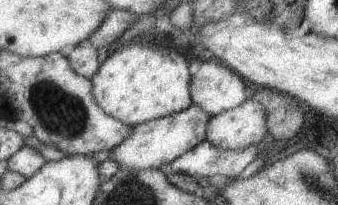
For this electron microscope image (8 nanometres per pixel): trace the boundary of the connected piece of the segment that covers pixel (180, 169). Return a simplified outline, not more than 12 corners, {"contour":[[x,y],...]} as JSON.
{"contour":[[204,140],[164,169],[197,180],[237,178],[258,156],[257,145],[232,151]]}

